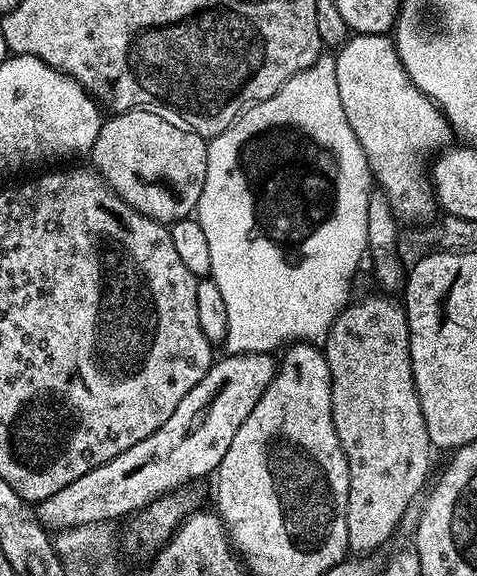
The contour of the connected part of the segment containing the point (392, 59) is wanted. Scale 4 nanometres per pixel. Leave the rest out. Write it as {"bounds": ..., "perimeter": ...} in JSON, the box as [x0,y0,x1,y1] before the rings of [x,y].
{"bounds":[335,34,454,221],"perimeter":[[[350,34],[335,58],[339,101],[343,101],[347,125],[355,129],[355,137],[363,145],[376,186],[389,196],[393,210],[402,220],[421,221],[432,216],[435,196],[426,168],[421,168],[417,158],[424,151],[440,152],[452,140],[449,138],[454,138],[453,128],[439,108],[409,80],[388,34]]]}

